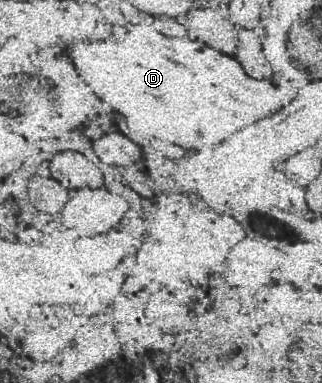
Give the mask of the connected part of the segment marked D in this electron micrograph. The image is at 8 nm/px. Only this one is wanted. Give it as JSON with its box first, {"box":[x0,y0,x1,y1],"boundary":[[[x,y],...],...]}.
{"box":[69,27,297,151],"boundary":[[[133,27],[121,41],[71,45],[69,59],[85,85],[89,85],[91,93],[99,101],[107,103],[117,117],[123,117],[135,135],[145,139],[161,139],[179,145],[185,151],[201,151],[209,145],[225,141],[237,129],[277,113],[281,107],[291,103],[297,93],[295,87],[281,75],[273,75],[273,81],[251,79],[241,71],[233,57],[217,53],[201,43],[191,43],[189,39],[161,37],[149,27]]]}

